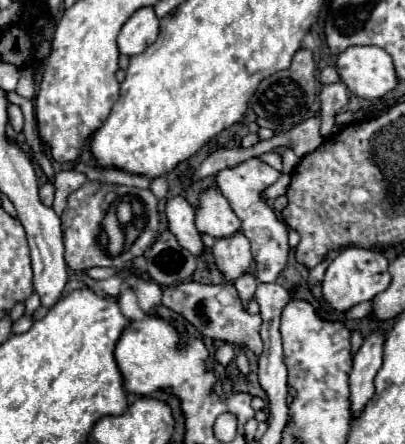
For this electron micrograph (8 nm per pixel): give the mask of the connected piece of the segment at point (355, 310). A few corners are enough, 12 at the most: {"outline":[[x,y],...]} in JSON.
{"outline":[[361,302],[347,312],[347,318],[369,316],[373,302]]}

